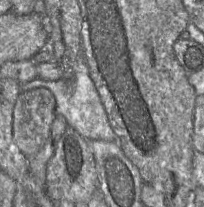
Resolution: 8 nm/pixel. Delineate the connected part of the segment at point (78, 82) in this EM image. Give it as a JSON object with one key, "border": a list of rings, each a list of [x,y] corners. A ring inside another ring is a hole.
{"border":[[[80,56],[75,66],[74,76],[71,80],[61,78],[56,81],[36,78],[28,83],[20,85],[21,91],[36,88],[49,89],[56,100],[56,114],[62,115],[69,126],[75,129],[86,139],[105,140],[119,143],[119,137],[113,131],[108,115],[101,102],[101,98],[89,74],[89,68],[84,56]]]}

